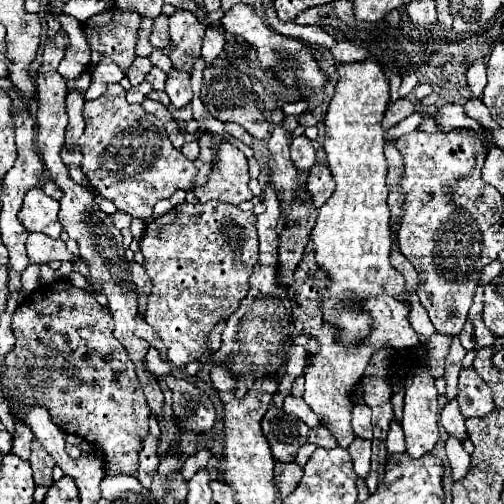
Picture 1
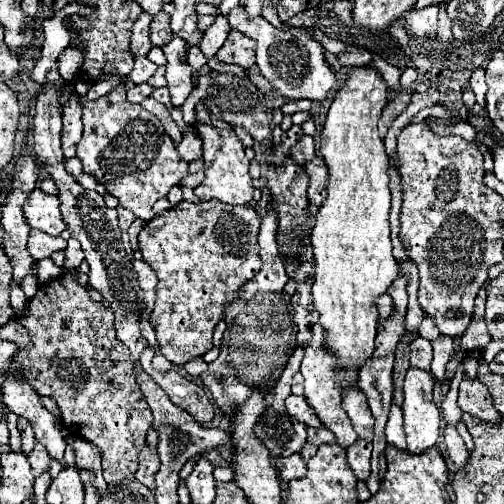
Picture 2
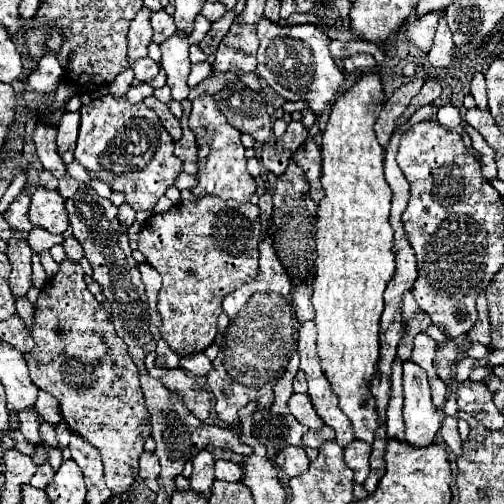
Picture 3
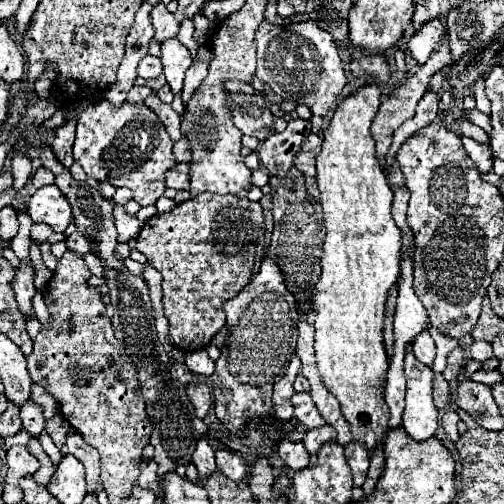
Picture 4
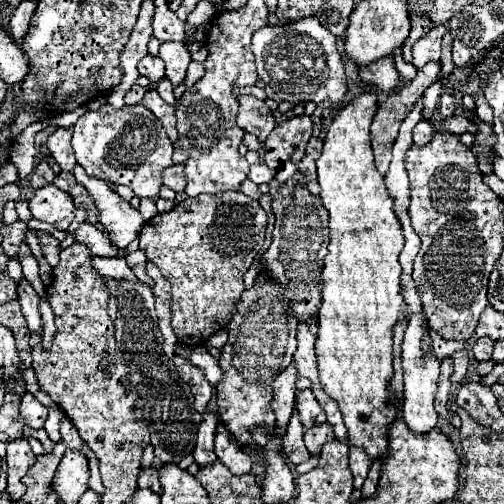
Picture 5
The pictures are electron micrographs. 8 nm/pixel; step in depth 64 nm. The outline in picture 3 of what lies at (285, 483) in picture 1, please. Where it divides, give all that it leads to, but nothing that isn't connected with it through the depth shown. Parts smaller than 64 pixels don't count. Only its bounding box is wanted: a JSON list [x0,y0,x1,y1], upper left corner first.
[276,446,308,478]

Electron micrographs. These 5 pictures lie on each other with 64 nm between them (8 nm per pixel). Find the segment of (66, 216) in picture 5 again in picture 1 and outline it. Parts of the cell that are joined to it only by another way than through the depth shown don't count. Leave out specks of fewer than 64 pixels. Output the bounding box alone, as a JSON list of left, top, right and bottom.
[20,188,62,238]

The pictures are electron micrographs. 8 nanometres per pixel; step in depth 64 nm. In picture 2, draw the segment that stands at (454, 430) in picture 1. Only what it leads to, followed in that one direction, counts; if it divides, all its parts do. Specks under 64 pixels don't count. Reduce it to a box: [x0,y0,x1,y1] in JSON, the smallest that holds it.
[440,362,464,426]

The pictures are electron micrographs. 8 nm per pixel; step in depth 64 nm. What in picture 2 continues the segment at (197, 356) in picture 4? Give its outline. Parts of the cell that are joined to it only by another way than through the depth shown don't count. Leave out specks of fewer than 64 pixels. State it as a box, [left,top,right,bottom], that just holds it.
[184,358,208,376]

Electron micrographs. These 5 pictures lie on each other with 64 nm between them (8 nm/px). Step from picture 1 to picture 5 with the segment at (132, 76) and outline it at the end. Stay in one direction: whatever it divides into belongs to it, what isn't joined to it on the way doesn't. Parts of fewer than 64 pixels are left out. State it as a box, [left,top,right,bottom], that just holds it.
[138,56,164,82]

